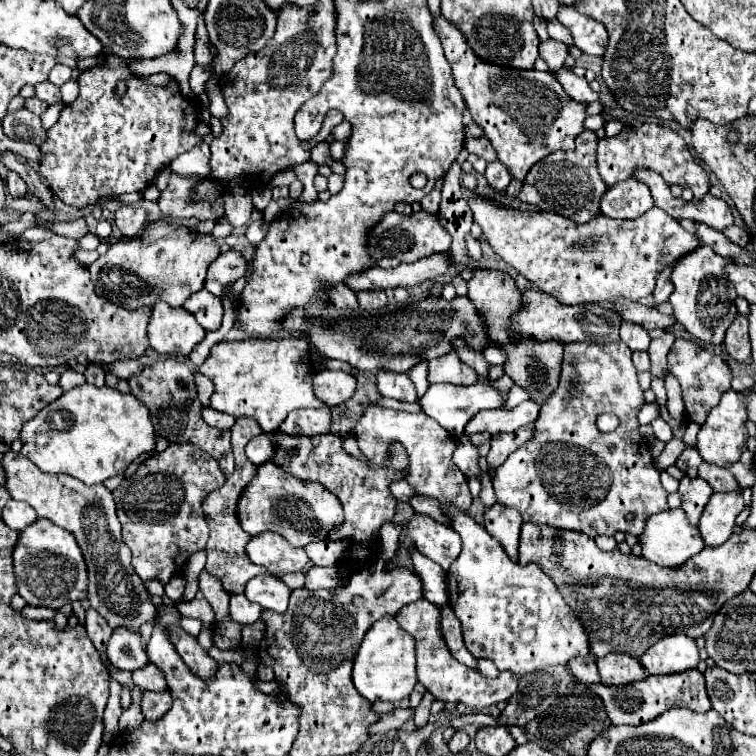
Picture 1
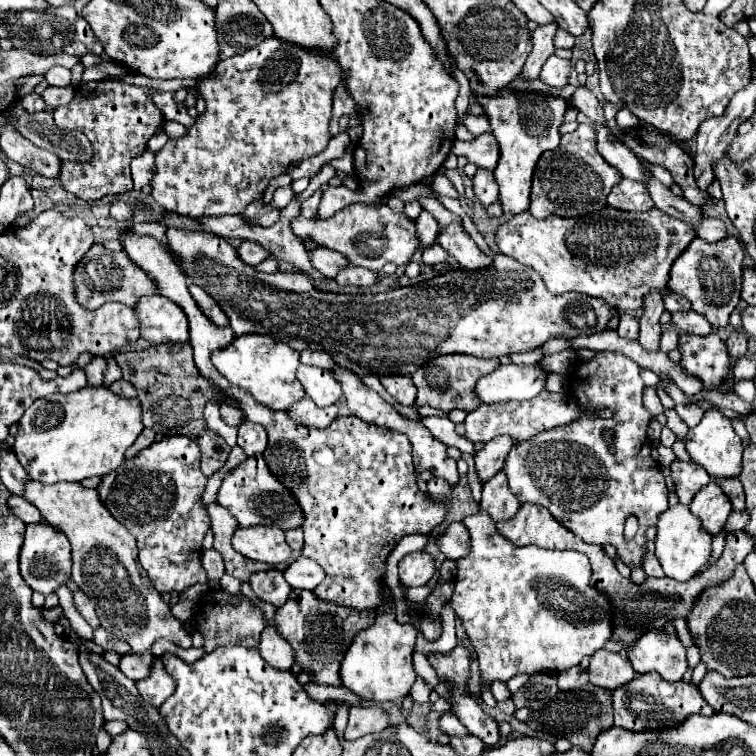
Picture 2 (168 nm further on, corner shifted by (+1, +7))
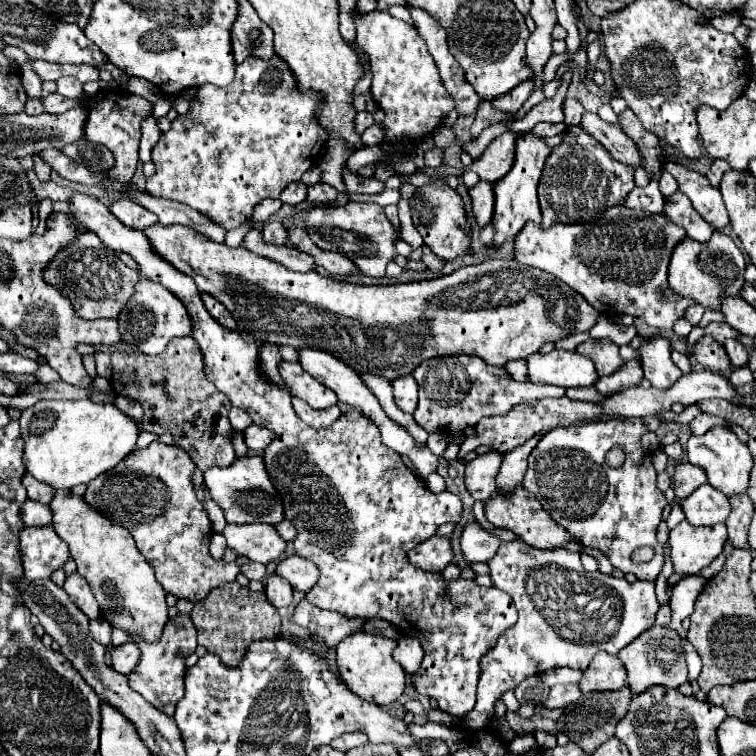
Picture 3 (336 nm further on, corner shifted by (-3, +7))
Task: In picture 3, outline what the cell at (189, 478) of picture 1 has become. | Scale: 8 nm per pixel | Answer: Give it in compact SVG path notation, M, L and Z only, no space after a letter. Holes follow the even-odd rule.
M155 440L145 450L133 450L121 464L117 464L117 468L113 468L113 472L105 472L97 476L97 480L91 480L83 498L103 516L125 526L133 534L139 552L145 556L145 560L149 560L149 564L155 570L157 582L163 586L167 594L199 602L209 594L211 588L233 582L239 574L239 568L237 564L229 564L227 568L227 564L215 562L209 554L211 520L207 518L207 512L195 496L195 486L191 482L193 470L193 460L179 444L169 446Z

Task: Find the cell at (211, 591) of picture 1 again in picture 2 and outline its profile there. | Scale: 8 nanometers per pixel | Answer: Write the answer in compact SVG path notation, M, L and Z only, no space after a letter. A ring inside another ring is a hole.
M215 548L203 550L201 562L203 562L205 572L209 574L211 588L219 588L219 580L221 580L221 576L225 574L225 566L223 566L223 558L221 558L221 554L219 554Z

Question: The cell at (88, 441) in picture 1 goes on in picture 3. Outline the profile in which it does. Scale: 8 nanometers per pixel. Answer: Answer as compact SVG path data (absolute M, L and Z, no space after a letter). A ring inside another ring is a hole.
M39 400L21 412L21 436L25 440L25 468L39 482L53 488L73 488L87 484L99 474L115 468L131 450L139 436L139 424L129 420L113 402L101 404L83 400Z

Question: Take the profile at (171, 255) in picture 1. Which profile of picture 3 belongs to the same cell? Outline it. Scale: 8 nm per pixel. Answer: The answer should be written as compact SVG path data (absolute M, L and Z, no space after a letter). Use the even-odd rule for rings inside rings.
M81 232L79 238L69 248L61 250L45 270L45 282L57 284L85 320L117 318L135 292L135 276L137 272L127 268L117 256L109 260L109 248L91 232Z

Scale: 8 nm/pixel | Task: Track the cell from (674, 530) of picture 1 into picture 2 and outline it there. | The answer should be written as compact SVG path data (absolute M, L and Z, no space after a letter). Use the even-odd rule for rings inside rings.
M677 504L667 508L657 522L657 538L655 538L655 556L659 558L665 574L673 580L689 580L697 574L697 570L709 562L711 558L711 540L713 536L707 534L701 528L701 522L697 520L697 516L693 516L689 512L687 506Z

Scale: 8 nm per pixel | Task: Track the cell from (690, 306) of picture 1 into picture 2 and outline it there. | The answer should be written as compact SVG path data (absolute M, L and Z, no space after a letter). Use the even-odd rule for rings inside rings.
M725 236L723 240L713 244L695 238L673 262L667 288L675 294L683 294L691 302L693 310L705 316L713 328L725 328L729 324L729 314L741 300L743 258L745 250L733 236Z

